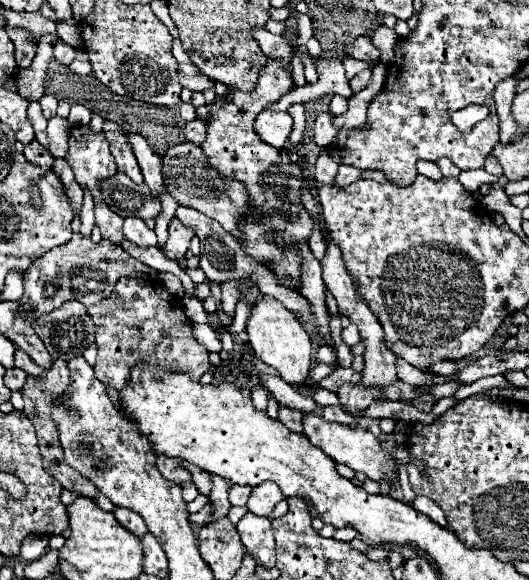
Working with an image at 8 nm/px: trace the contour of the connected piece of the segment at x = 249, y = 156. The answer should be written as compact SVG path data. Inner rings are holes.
M270 58L266 68L260 72L254 92L232 90L230 102L216 100L214 104L208 106L214 114L214 118L208 122L206 140L202 144L202 150L204 150L206 158L210 160L210 164L222 176L240 180L248 188L250 218L246 222L238 224L240 230L244 232L244 238L240 240L242 248L246 248L246 252L250 252L250 256L254 256L260 264L270 268L276 274L278 284L296 288L298 280L300 280L300 272L298 272L300 252L298 252L298 248L294 248L294 244L290 244L290 248L280 250L280 248L276 248L276 244L272 244L266 238L266 232L276 232L278 236L286 236L286 240L300 240L300 238L308 240L310 238L312 218L308 216L308 212L304 210L304 206L300 202L300 188L304 184L304 176L302 176L300 166L294 164L290 160L290 156L280 154L280 150L270 148L270 144L262 144L262 140L258 140L258 136L254 136L254 116L258 116L258 112L262 112L268 104L276 102L280 96L290 92L290 86L292 86L290 72L286 68L282 68L282 64L278 64L276 60ZM282 210L284 212L300 212L300 218L286 220L286 216L280 214Z

